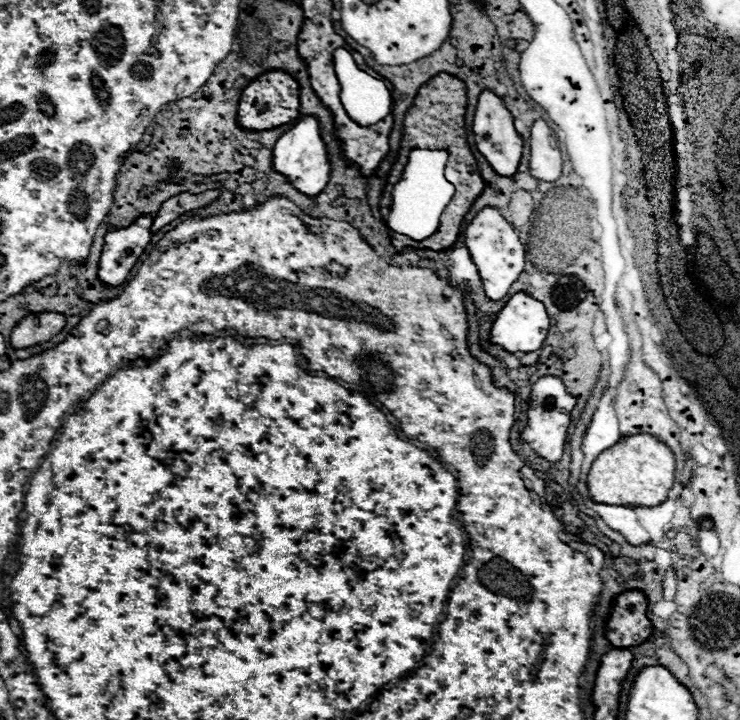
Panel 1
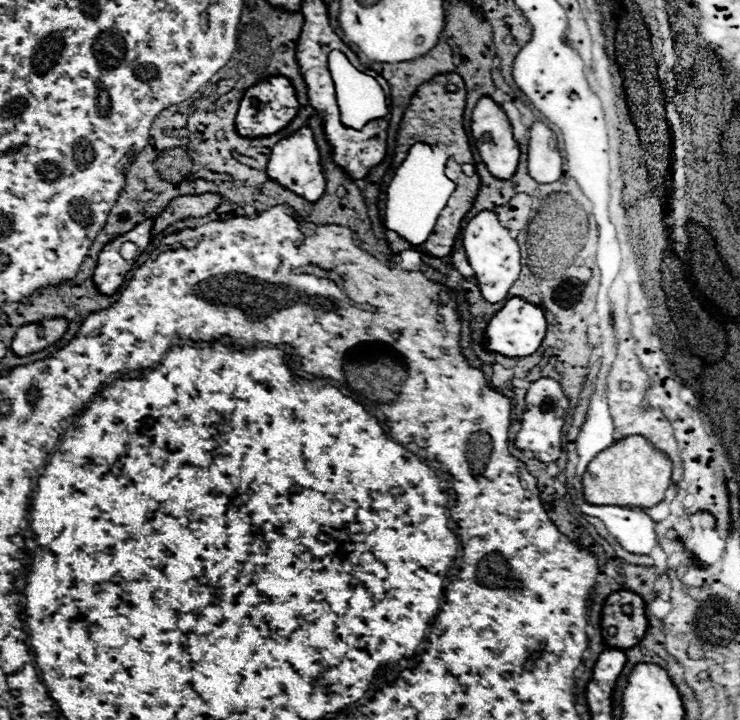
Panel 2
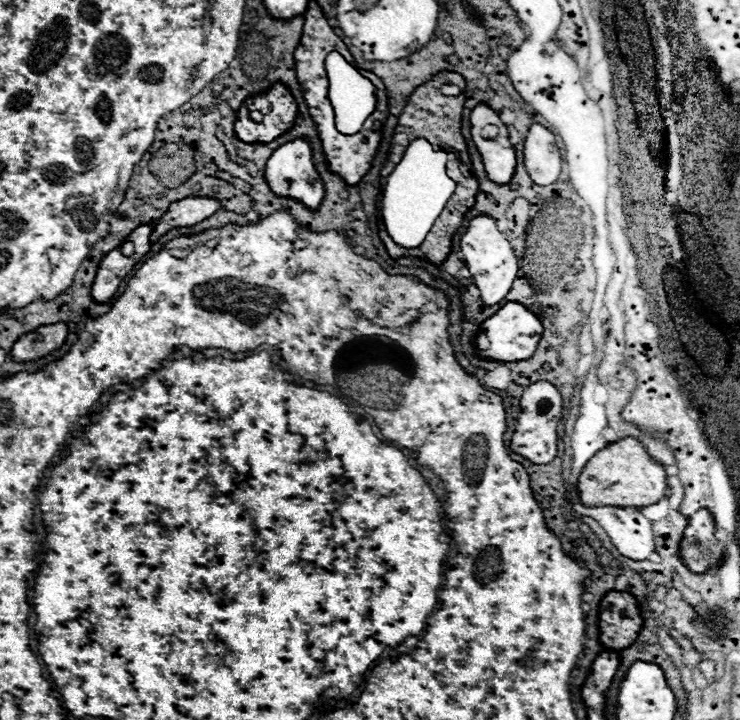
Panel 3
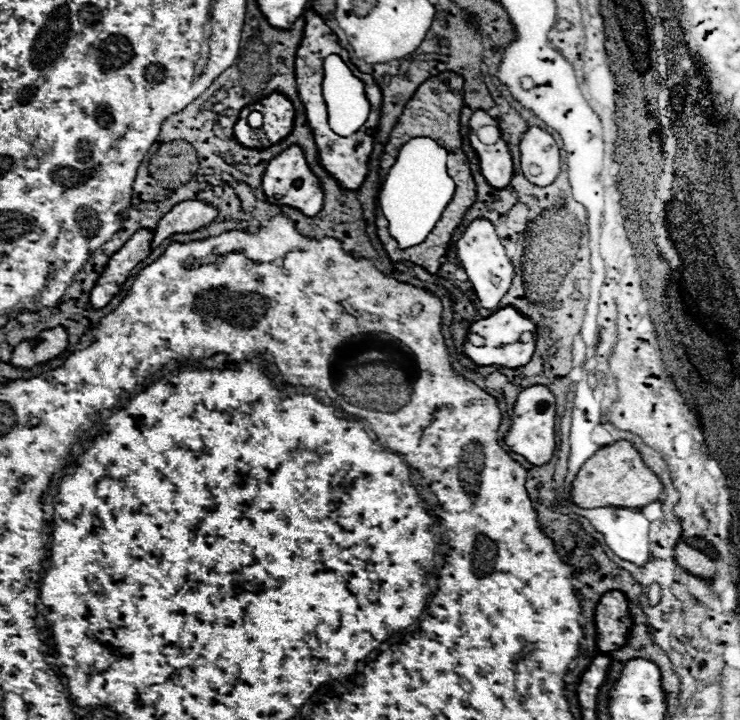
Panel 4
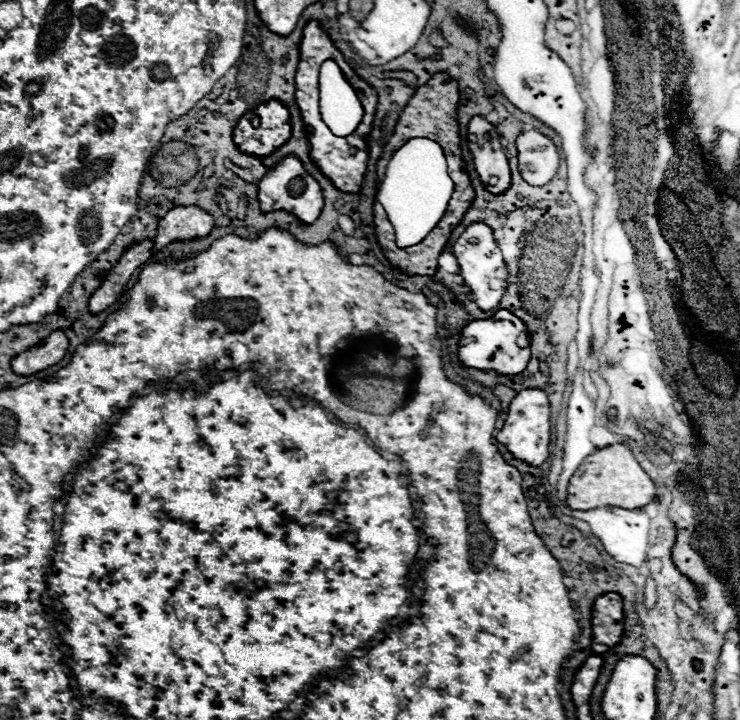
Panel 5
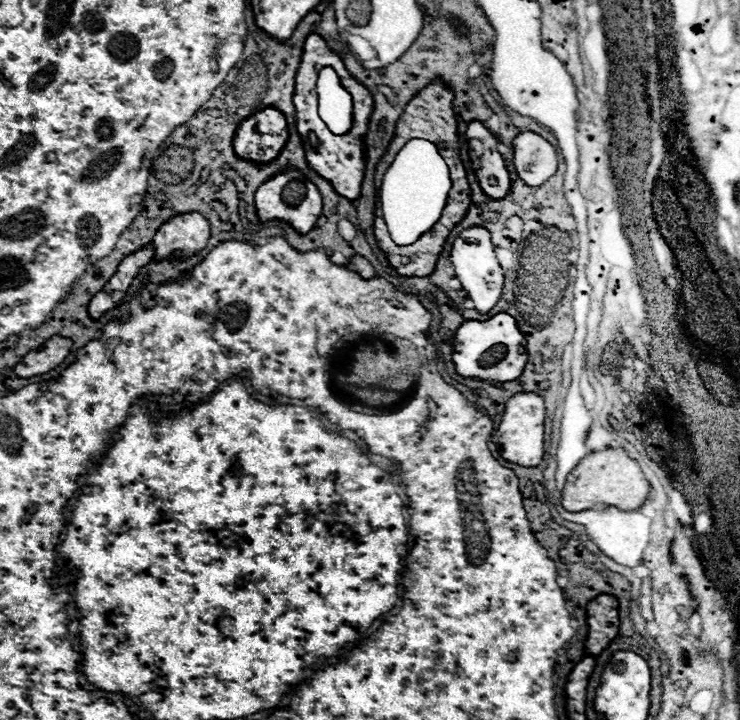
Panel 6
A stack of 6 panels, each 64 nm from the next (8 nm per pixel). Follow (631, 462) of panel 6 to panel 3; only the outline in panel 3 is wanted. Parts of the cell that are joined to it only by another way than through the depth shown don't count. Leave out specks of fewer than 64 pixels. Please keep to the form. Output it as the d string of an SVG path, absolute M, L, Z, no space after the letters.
M622 438L608 444L602 452L588 460L580 478L578 490L580 500L586 506L650 506L664 498L666 494L666 468L656 462L638 438Z

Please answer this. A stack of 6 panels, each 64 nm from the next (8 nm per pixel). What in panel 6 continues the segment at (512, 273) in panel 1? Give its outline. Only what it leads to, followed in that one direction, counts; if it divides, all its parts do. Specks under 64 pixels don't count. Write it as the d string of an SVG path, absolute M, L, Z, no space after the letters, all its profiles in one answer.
M470 226L464 232L460 232L460 236L452 244L450 260L454 264L458 280L462 282L462 288L474 300L476 310L482 314L490 312L494 308L494 304L500 300L502 288L504 288L504 270L496 258L496 250L490 240L490 232L482 226Z

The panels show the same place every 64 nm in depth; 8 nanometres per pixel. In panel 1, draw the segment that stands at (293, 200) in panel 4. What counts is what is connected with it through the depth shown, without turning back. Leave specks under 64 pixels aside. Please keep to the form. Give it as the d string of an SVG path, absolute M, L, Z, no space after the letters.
M302 116L288 132L284 132L274 144L274 170L288 176L290 184L306 196L316 196L324 190L330 178L328 150L320 136L320 124L316 116Z

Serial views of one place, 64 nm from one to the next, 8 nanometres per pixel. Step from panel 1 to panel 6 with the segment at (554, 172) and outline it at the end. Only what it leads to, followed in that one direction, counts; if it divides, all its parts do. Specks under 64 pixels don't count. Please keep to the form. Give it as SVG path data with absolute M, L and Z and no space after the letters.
M520 132L514 138L514 166L528 186L540 186L558 168L556 148L536 132Z

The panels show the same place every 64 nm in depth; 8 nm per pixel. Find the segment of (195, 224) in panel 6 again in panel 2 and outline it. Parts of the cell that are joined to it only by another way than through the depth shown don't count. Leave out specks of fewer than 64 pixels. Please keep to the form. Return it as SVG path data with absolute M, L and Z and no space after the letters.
M210 192L198 194L198 196L192 196L192 194L190 196L176 196L162 210L162 214L154 218L152 234L160 234L166 226L174 224L176 220L184 220L184 218L190 218L190 216L204 216L204 214L212 212L218 204L220 204L220 196L210 194Z

